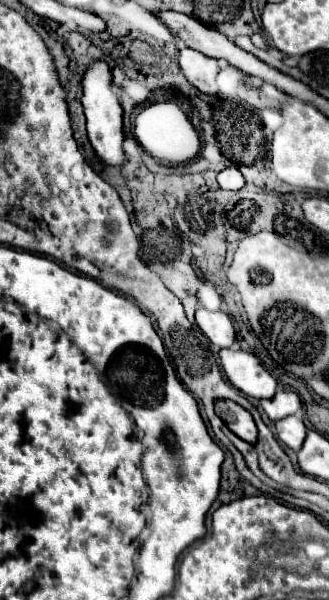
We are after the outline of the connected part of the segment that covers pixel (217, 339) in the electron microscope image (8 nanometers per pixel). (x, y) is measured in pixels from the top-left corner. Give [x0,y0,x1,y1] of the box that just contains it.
[195,307,235,349]

